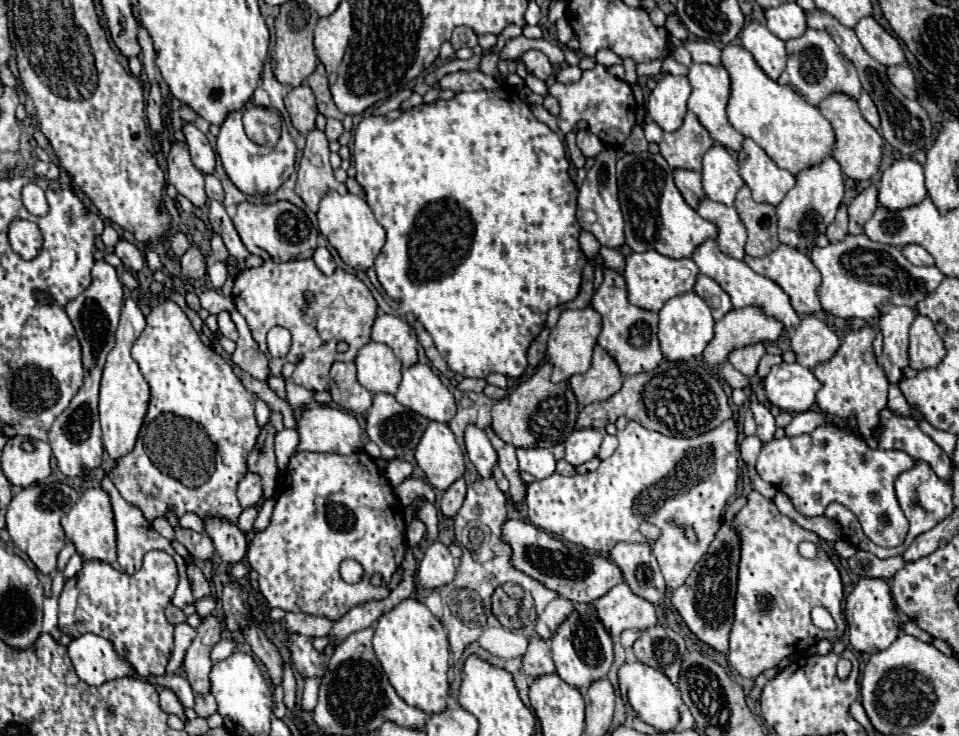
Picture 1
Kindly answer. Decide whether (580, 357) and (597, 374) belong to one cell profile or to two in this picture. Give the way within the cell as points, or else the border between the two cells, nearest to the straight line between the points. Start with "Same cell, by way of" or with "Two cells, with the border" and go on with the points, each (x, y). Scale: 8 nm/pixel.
Two cells, with the border (569, 382), (574, 375), (584, 374), (590, 369), (593, 350), (597, 344)

